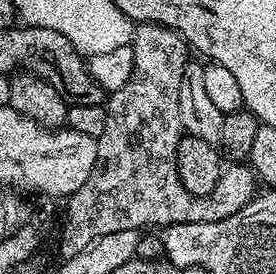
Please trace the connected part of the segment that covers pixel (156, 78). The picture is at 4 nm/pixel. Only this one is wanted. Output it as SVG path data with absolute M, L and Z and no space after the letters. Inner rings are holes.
M142 23L133 30L130 44L134 53L134 73L122 89L111 92L106 99L106 129L96 140L98 157L92 175L86 185L75 195L67 196L68 212L64 215L64 232L60 235L61 256L82 255L96 240L110 233L122 233L122 229L163 229L175 223L213 223L238 213L258 194L258 180L251 166L244 165L240 171L240 192L236 199L216 199L192 195L178 177L176 154L184 126L178 109L178 89L182 89L184 70L190 62L188 42L168 27L158 23Z

